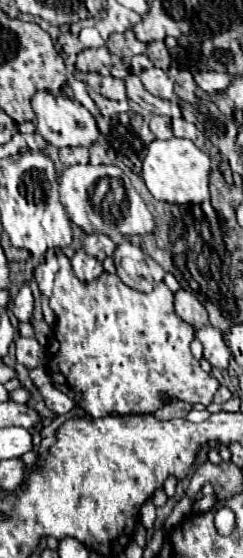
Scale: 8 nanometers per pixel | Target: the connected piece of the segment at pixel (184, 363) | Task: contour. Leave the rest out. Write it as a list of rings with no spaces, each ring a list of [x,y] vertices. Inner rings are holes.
[[[55,250],[55,254],[51,256],[51,258],[47,258],[43,264],[39,264],[37,268],[35,268],[35,282],[37,282],[37,286],[39,286],[39,290],[41,290],[41,294],[55,294],[55,290],[57,290],[57,294],[65,294],[67,296],[67,288],[71,286],[71,290],[75,290],[75,292],[71,292],[71,298],[75,296],[75,300],[55,300],[55,302],[51,302],[49,300],[49,304],[51,304],[51,308],[53,308],[53,312],[55,312],[55,328],[53,328],[53,338],[49,340],[49,346],[47,346],[47,356],[49,356],[49,368],[55,372],[55,368],[67,378],[67,382],[69,382],[69,386],[73,388],[73,390],[79,390],[79,392],[83,392],[83,400],[79,402],[81,406],[83,406],[83,410],[89,414],[89,416],[93,416],[93,418],[103,418],[103,416],[109,416],[111,412],[117,412],[117,414],[153,414],[157,408],[161,408],[163,406],[163,394],[169,394],[171,398],[175,398],[175,400],[185,400],[185,402],[189,402],[189,404],[205,404],[205,406],[209,406],[211,402],[213,402],[213,396],[215,396],[215,392],[217,392],[217,388],[219,388],[219,382],[217,382],[217,378],[215,376],[211,376],[211,374],[207,374],[201,366],[199,366],[199,360],[195,360],[193,358],[193,354],[191,354],[191,350],[189,350],[189,344],[191,344],[191,340],[195,338],[195,330],[191,328],[191,324],[187,324],[187,322],[183,322],[177,314],[175,314],[175,308],[173,308],[173,292],[165,286],[165,282],[159,282],[157,286],[155,286],[155,290],[151,292],[151,294],[143,294],[143,292],[137,292],[137,290],[133,290],[133,288],[129,288],[129,286],[125,286],[121,280],[119,280],[119,276],[117,274],[107,274],[107,272],[103,272],[97,280],[93,280],[91,284],[83,284],[81,280],[77,280],[75,278],[75,274],[73,274],[73,269],[70,263],[69,258],[61,252],[61,250]]]

